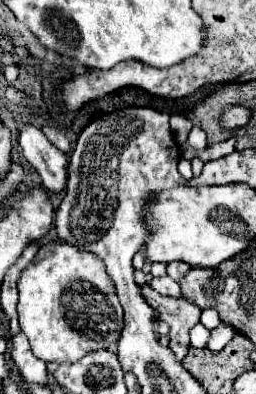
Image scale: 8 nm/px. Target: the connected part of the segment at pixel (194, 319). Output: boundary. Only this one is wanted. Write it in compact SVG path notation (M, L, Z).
M141 286L141 292L145 302L159 310L159 318L171 326L169 350L175 354L177 360L183 360L189 350L189 330L199 322L201 310L197 306L191 306L191 302L187 302L183 296L161 296L151 286Z

